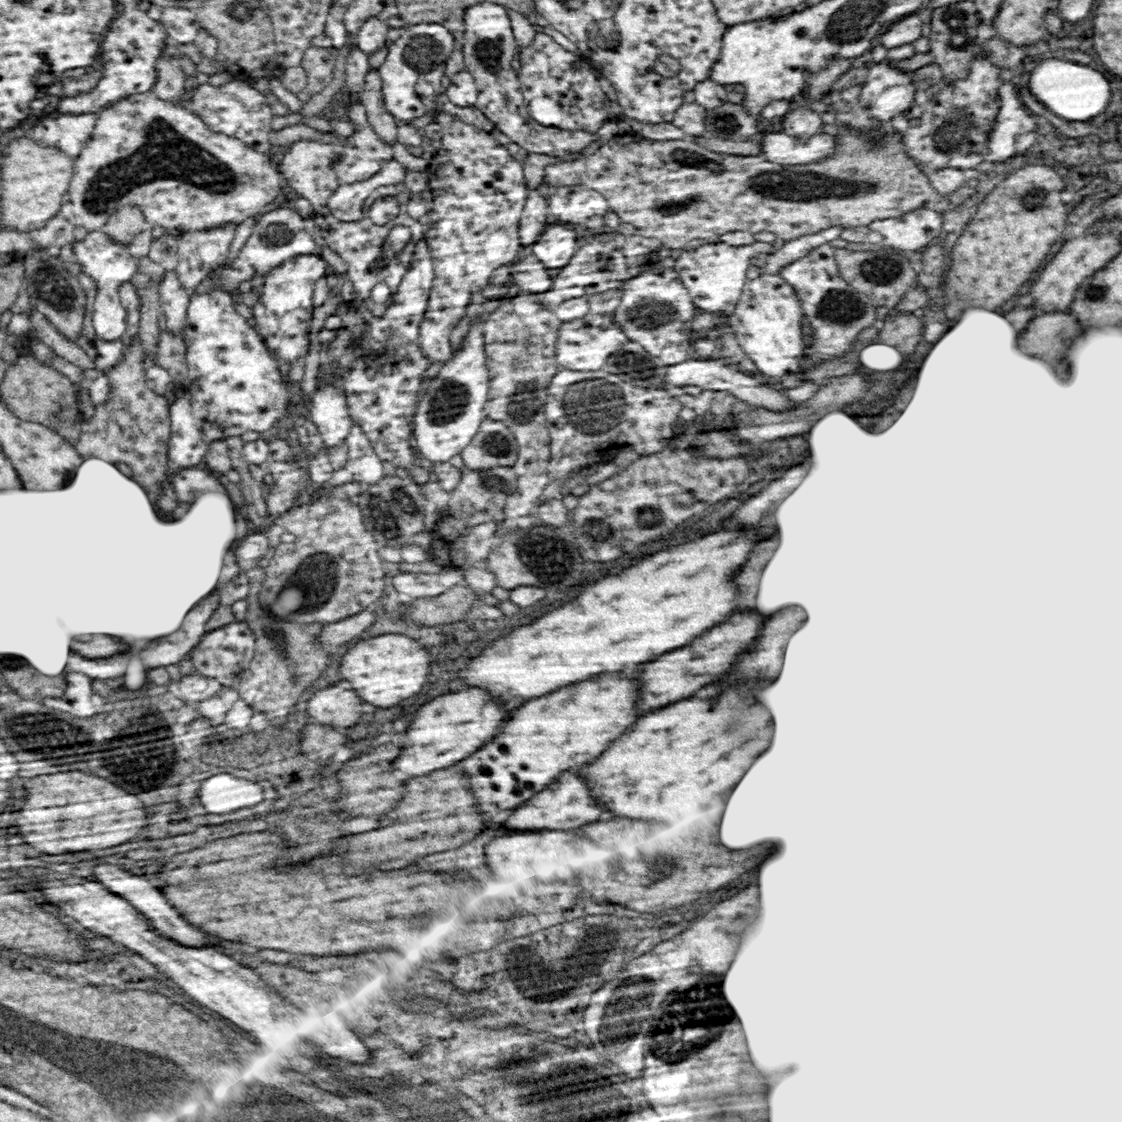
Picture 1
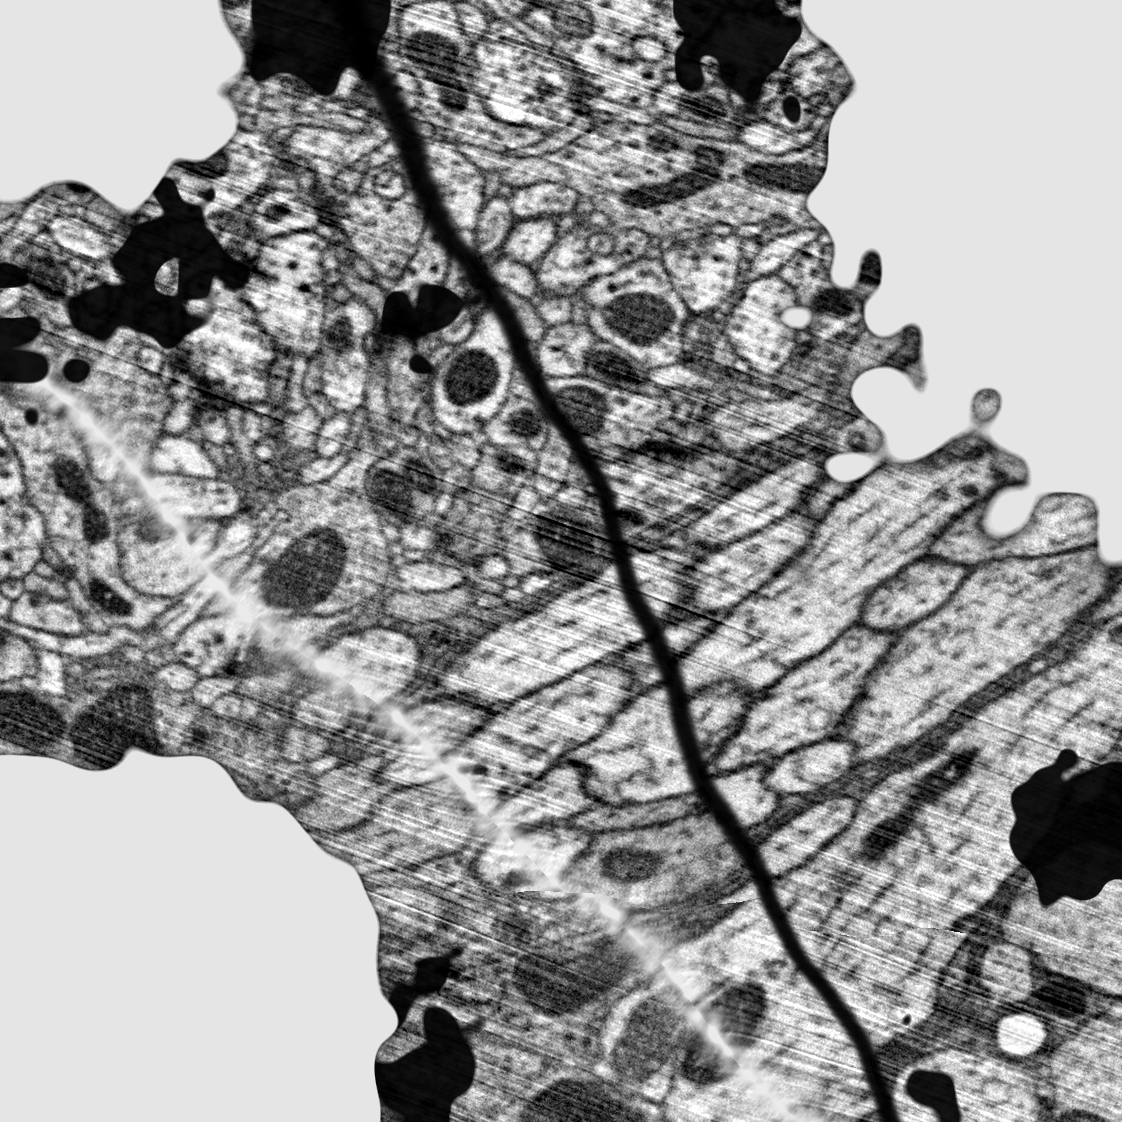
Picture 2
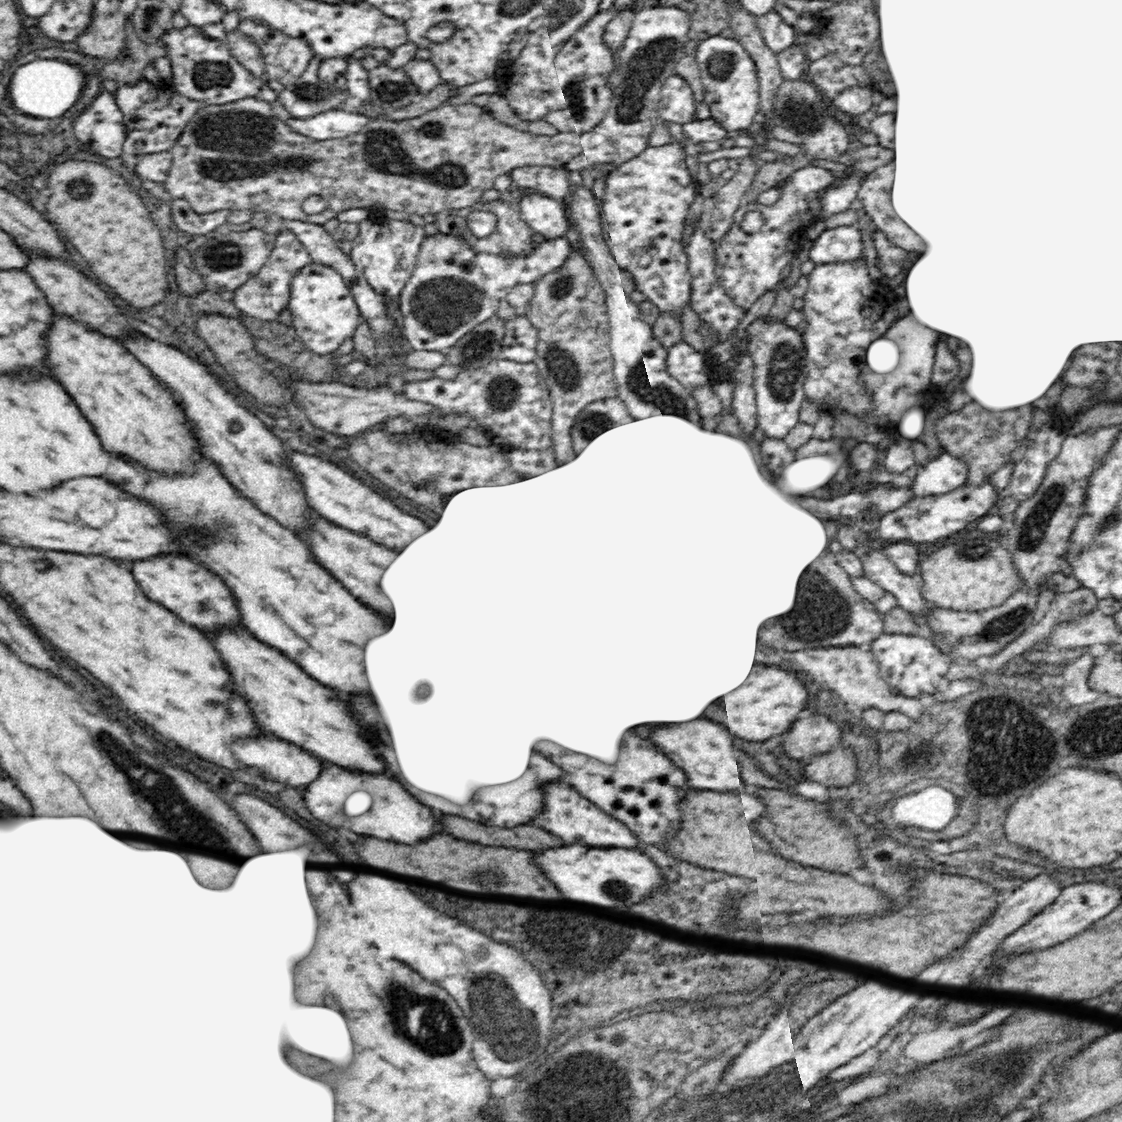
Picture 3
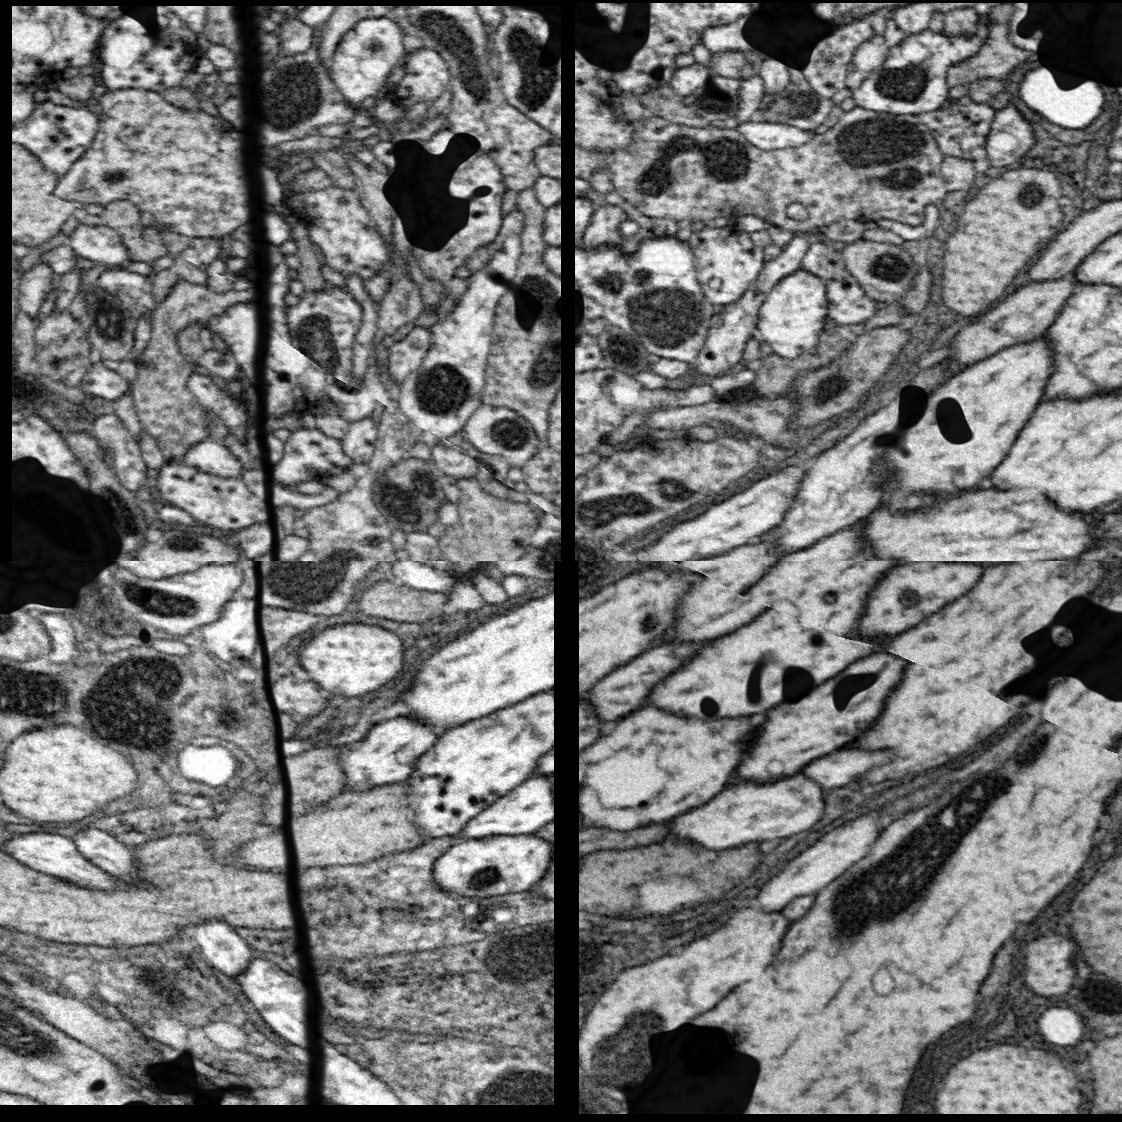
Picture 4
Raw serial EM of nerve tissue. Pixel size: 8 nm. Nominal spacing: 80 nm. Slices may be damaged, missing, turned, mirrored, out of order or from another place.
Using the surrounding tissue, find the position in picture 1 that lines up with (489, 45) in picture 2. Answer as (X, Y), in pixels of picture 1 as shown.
(531, 49)

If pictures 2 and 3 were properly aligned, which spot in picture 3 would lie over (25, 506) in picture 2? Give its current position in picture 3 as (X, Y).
(1095, 522)

